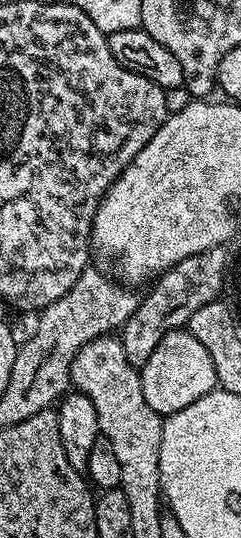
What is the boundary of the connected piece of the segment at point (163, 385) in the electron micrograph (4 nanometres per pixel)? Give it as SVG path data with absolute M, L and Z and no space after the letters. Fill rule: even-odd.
M177 330L166 334L158 346L154 346L154 354L146 358L144 367L139 369L142 382L142 394L150 410L154 410L162 418L174 415L178 410L186 410L198 398L210 394L216 387L214 362L210 362L210 353L186 330Z

